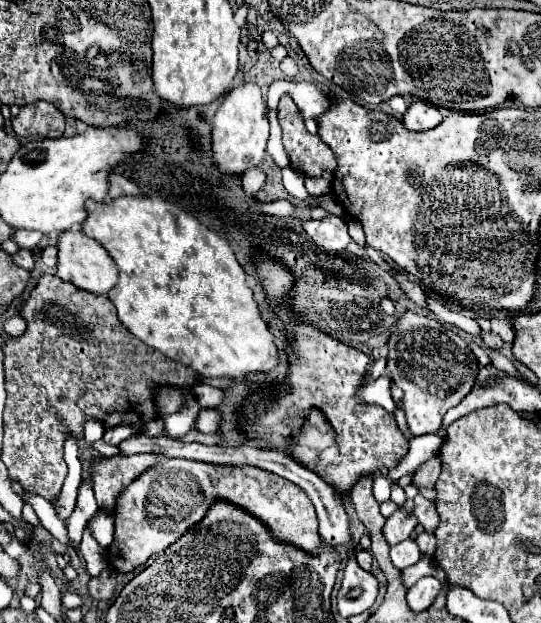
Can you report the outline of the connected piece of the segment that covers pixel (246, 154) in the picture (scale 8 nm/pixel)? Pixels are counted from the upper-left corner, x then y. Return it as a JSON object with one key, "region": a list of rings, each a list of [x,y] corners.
{"region":[[[244,83],[232,89],[222,101],[214,115],[212,127],[212,163],[224,175],[244,175],[246,169],[258,167],[268,141],[268,117],[266,101],[262,99],[260,87],[254,83]]]}

